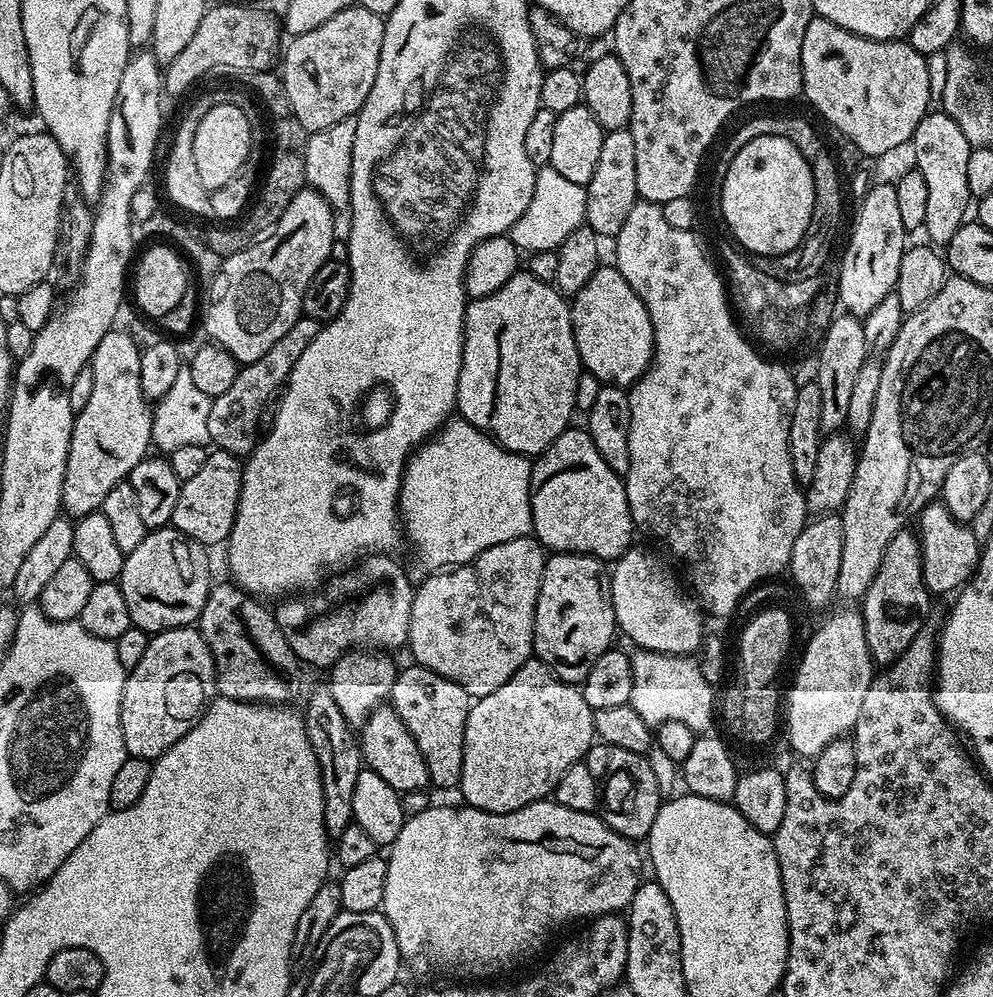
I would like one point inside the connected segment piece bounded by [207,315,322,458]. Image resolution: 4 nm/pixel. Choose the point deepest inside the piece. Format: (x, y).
(235, 415)

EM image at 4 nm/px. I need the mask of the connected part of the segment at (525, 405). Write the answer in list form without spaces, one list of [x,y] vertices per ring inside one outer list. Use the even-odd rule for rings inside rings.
[[[527,270],[516,272],[506,286],[494,290],[494,294],[486,294],[486,298],[472,300],[464,310],[464,345],[462,346],[462,370],[458,370],[458,390],[456,391],[455,411],[459,419],[470,422],[478,430],[500,443],[503,448],[516,452],[519,456],[535,458],[545,452],[573,423],[572,416],[576,412],[576,391],[578,390],[578,378],[582,371],[578,346],[574,342],[574,330],[572,329],[572,310],[569,301],[560,295],[560,292],[546,281],[540,281],[534,274]]]

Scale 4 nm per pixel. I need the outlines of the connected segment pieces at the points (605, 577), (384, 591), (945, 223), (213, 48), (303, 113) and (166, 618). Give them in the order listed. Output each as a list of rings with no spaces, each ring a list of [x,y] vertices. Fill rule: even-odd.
[[[576,552],[552,554],[545,559],[542,582],[538,590],[538,602],[534,614],[534,642],[532,650],[535,659],[547,664],[559,680],[579,685],[587,678],[595,660],[613,647],[612,635],[617,635],[616,615],[612,605],[612,585],[605,561],[595,556],[580,556]]]
[[[368,554],[355,565],[356,577],[348,588],[356,600],[340,604],[344,600],[342,593],[324,592],[321,596],[296,594],[277,603],[280,605],[274,608],[276,621],[297,660],[324,670],[357,646],[392,650],[388,648],[403,649],[407,645],[414,584],[392,558],[388,554]]]
[[[941,110],[929,111],[922,122],[918,122],[910,148],[916,151],[915,168],[922,174],[922,178],[926,178],[926,222],[922,229],[923,235],[928,235],[927,239],[933,245],[947,246],[950,238],[954,238],[954,234],[958,234],[958,230],[966,223],[967,216],[964,215],[970,212],[973,197],[970,186],[966,186],[966,166],[973,148],[958,123]]]
[[[213,3],[204,13],[194,38],[190,38],[190,43],[178,53],[178,58],[174,58],[174,62],[163,69],[164,92],[180,96],[207,72],[267,72],[275,60],[277,63],[282,48],[280,36],[281,21],[263,7],[243,8],[240,4]]]
[[[353,6],[334,14],[330,22],[322,22],[315,30],[306,30],[306,34],[287,41],[282,52],[282,79],[292,112],[305,132],[326,130],[326,126],[334,126],[334,122],[359,112],[378,74],[383,33],[382,17]]]
[[[169,526],[149,531],[134,552],[125,555],[118,583],[135,627],[155,634],[171,628],[186,628],[199,621],[202,606],[206,606],[208,591],[214,583],[212,568],[208,565],[208,556],[204,552],[207,552],[205,545],[186,538],[177,528]]]

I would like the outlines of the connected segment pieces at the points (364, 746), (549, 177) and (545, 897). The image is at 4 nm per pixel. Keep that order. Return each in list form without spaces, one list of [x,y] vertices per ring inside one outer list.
[[[391,703],[381,704],[370,714],[370,718],[366,718],[363,728],[358,732],[358,743],[366,767],[374,770],[374,774],[379,774],[389,786],[394,786],[396,792],[403,794],[429,787],[426,758],[422,758],[422,750],[418,750],[414,734],[406,730],[406,724],[402,722],[402,718],[398,718]]]
[[[544,166],[536,173],[534,194],[530,206],[526,206],[522,216],[514,222],[511,238],[521,253],[531,254],[538,251],[550,251],[559,248],[574,230],[584,224],[586,214],[586,187],[578,182],[570,182],[550,166]]]
[[[545,798],[522,806],[513,812],[483,812],[477,808],[436,808],[429,806],[422,814],[414,814],[405,819],[402,834],[390,846],[392,853],[387,853],[386,894],[382,911],[394,930],[398,942],[400,959],[408,964],[420,976],[500,976],[511,970],[515,964],[532,956],[548,939],[552,932],[563,924],[572,924],[575,920],[587,922],[598,916],[620,914],[627,909],[634,898],[636,888],[642,883],[640,876],[640,856],[636,853],[637,845],[618,834],[596,812],[566,810],[566,806],[556,803],[555,799]]]

